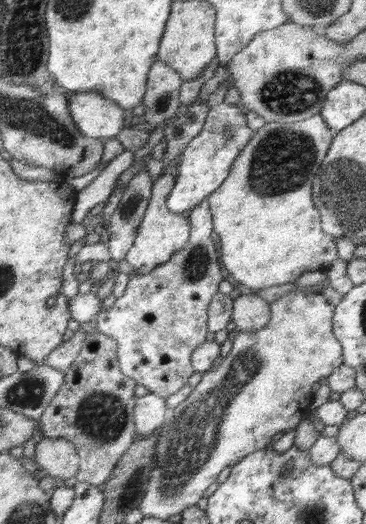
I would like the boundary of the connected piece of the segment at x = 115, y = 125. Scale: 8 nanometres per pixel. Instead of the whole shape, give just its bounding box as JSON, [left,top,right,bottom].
[67,92,124,139]

